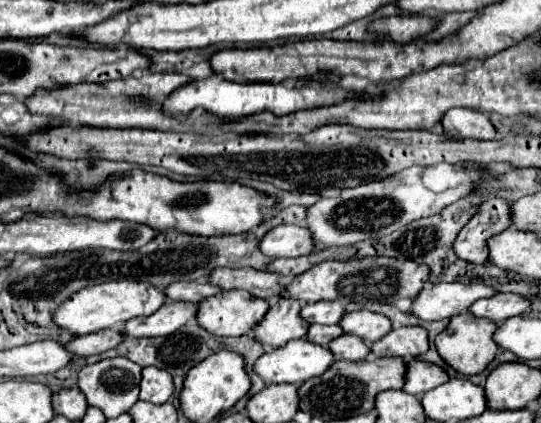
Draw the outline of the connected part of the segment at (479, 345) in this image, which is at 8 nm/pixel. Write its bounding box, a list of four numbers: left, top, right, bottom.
[436,311,496,375]

